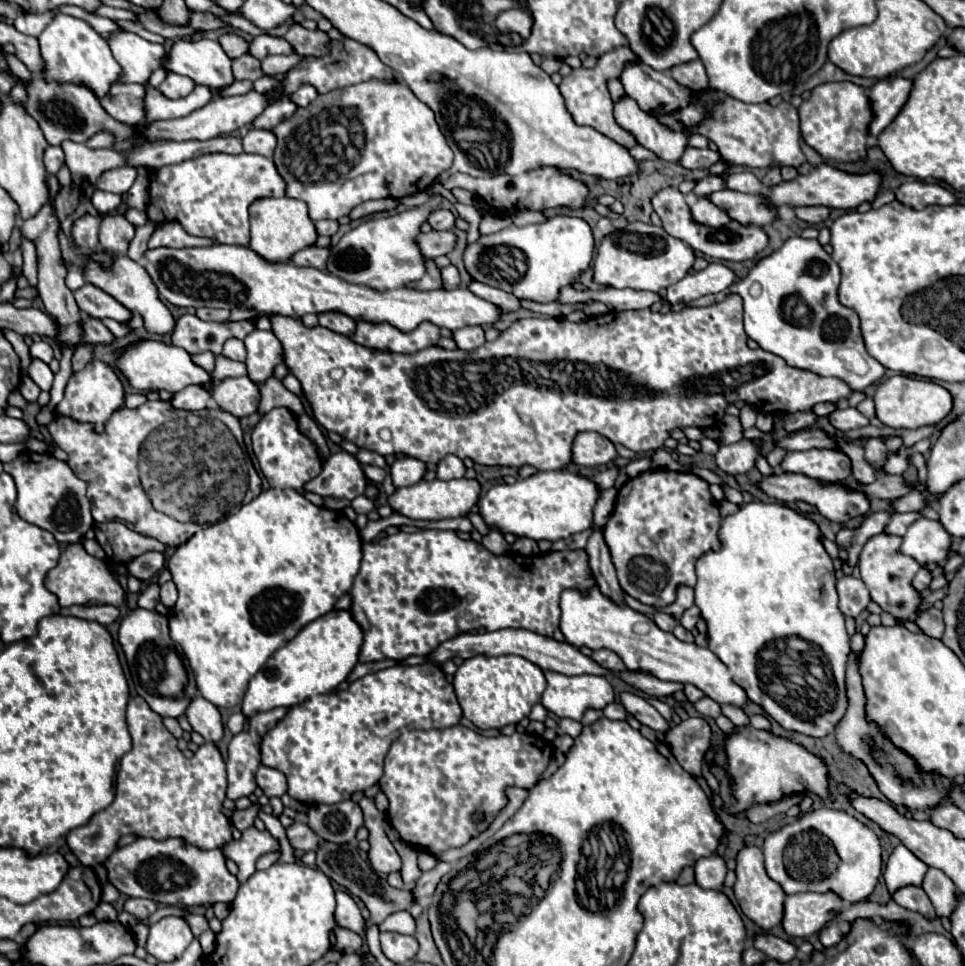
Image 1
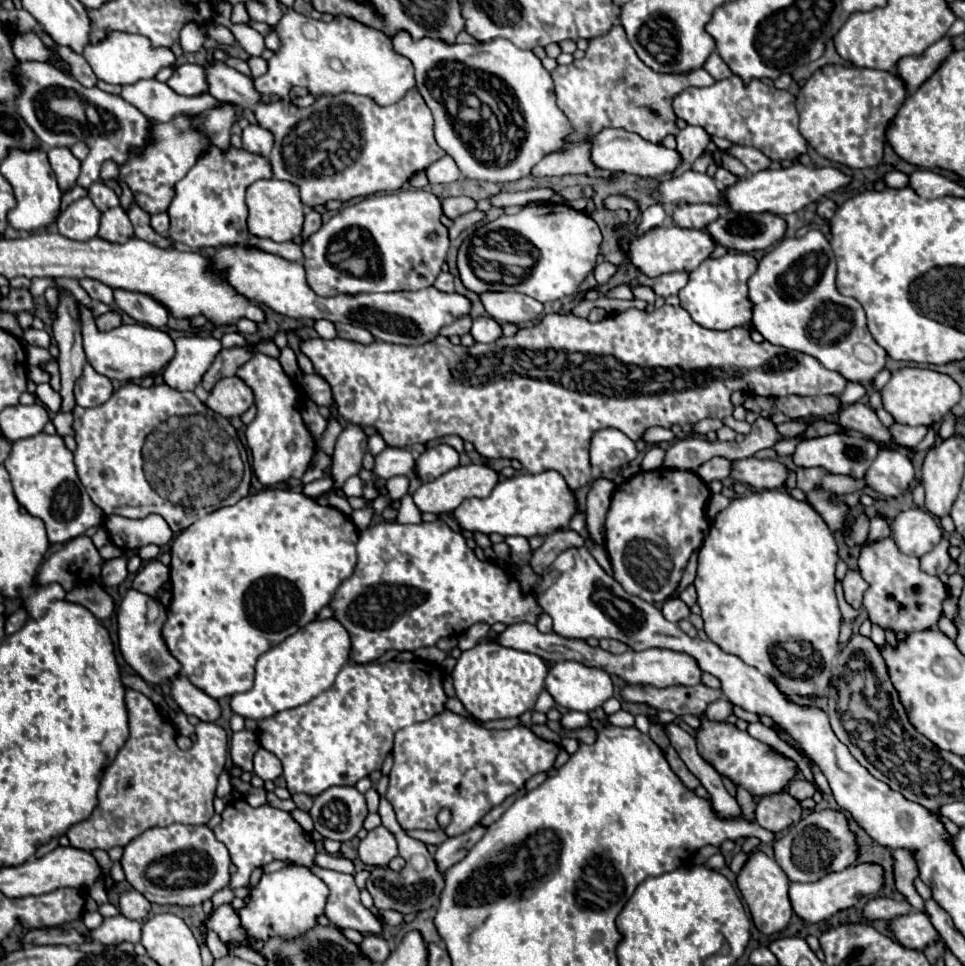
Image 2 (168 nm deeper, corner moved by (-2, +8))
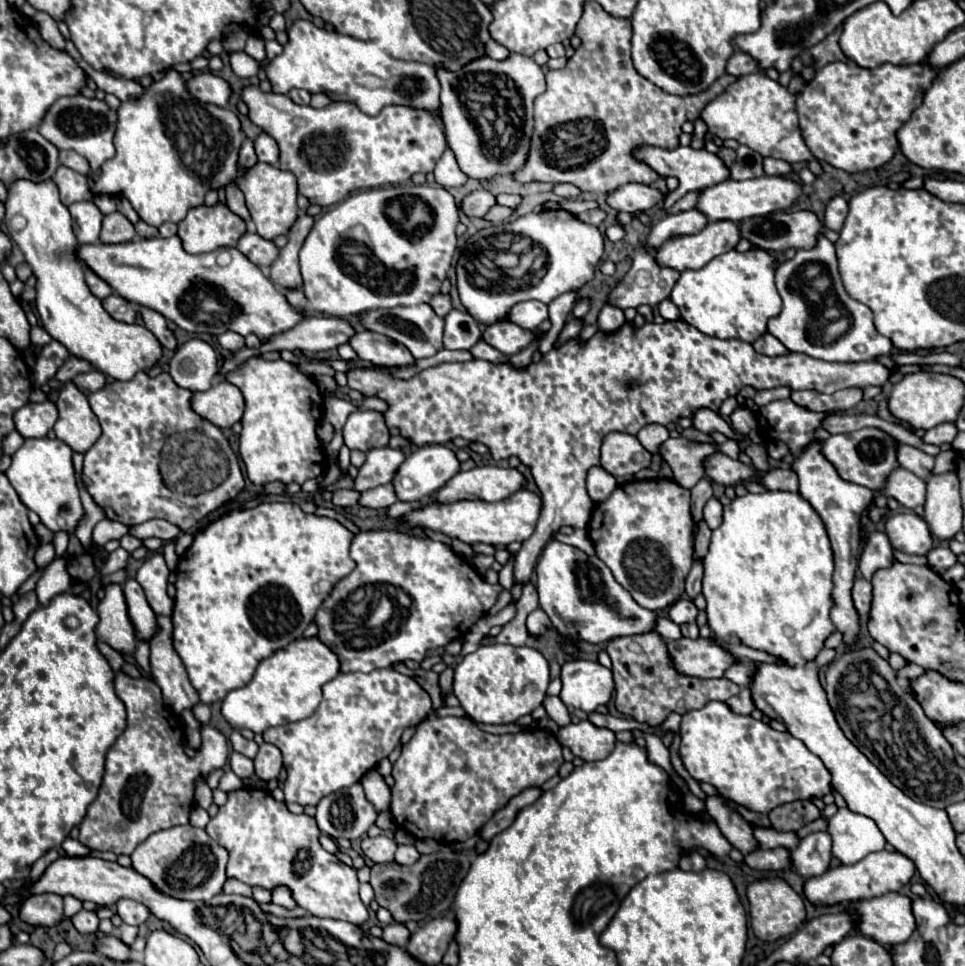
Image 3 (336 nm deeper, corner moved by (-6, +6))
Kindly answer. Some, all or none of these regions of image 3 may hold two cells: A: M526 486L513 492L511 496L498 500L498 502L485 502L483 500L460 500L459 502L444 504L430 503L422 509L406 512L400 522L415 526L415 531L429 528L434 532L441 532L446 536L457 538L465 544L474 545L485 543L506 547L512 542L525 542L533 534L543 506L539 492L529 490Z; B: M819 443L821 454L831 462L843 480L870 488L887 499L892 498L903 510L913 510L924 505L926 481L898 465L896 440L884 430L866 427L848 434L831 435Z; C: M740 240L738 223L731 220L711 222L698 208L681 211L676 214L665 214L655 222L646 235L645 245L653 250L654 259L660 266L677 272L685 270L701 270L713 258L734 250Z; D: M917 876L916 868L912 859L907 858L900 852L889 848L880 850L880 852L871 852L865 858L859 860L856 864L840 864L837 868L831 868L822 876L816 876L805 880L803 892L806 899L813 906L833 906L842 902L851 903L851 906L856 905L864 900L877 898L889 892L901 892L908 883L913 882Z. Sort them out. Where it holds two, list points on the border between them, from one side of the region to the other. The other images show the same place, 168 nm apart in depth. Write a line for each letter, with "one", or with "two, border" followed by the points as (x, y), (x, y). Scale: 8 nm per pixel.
A: one
B: two, border (898, 465), (884, 478), (878, 492)
C: two, border (710, 221), (698, 232), (673, 236), (653, 250)
D: one

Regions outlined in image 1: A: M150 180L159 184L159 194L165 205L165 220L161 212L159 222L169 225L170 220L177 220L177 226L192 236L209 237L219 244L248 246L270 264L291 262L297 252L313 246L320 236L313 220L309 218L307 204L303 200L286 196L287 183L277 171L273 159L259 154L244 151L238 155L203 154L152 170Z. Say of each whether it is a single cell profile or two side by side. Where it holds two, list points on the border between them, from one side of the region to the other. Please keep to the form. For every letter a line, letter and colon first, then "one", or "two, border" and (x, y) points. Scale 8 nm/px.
A: two, border (285, 195), (280, 197), (263, 197), (257, 199), (249, 207), (250, 239), (248, 246)

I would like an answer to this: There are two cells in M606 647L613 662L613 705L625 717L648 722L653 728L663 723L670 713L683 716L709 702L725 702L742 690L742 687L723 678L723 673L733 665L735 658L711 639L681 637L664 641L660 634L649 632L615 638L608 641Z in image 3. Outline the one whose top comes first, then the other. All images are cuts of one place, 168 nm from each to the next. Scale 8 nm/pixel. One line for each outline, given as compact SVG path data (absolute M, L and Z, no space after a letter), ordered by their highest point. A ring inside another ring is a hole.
M656 632L626 636L608 641L606 652L613 662L614 694L616 710L635 721L648 722L652 727L663 723L670 713L680 716L699 710L713 701L725 702L742 690L742 687L726 678L699 679L680 676L670 666L666 641Z
M681 637L679 640L667 640L666 647L670 666L677 674L688 678L721 678L735 662L734 657L711 639Z

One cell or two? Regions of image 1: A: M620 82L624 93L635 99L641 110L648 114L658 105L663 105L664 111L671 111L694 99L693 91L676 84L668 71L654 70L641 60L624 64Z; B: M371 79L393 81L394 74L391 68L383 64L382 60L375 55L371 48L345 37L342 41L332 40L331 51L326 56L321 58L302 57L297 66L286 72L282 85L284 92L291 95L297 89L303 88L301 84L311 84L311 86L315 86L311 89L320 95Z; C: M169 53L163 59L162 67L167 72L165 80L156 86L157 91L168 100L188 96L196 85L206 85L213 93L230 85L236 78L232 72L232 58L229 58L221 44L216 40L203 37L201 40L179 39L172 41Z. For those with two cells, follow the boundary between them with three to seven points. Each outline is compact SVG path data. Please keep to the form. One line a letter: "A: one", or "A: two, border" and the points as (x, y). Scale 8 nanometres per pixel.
A: one
B: one
C: two, border (167, 73), (173, 71), (187, 75), (196, 84)

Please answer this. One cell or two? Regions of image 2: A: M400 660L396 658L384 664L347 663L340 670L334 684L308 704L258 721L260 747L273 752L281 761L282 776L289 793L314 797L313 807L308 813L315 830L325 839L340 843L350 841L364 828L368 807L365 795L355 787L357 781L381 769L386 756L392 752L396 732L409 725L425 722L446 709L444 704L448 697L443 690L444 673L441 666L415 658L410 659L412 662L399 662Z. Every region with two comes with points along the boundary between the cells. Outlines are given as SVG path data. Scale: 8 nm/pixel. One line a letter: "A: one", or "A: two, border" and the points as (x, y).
A: two, border (354, 787), (352, 785), (331, 786), (314, 797)

